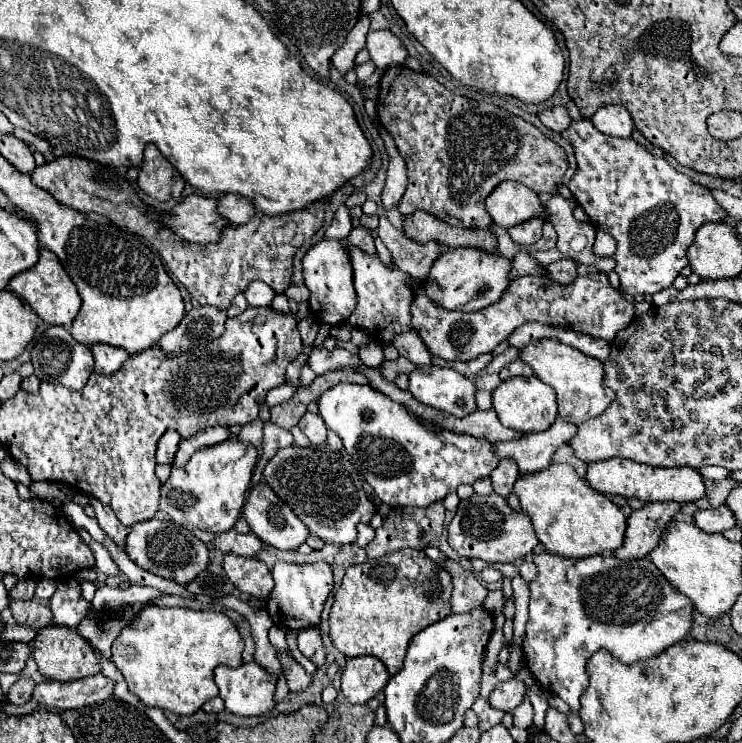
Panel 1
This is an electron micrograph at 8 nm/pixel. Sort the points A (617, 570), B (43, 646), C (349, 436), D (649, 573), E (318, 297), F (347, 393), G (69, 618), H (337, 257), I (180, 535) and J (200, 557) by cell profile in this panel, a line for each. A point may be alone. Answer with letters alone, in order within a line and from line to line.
A D
B
C F
E H
G
I J

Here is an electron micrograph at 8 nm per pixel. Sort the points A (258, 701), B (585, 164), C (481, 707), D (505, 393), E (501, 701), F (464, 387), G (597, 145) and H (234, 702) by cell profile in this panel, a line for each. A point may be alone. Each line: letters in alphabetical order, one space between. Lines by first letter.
A H
B G
C
D
E
F

